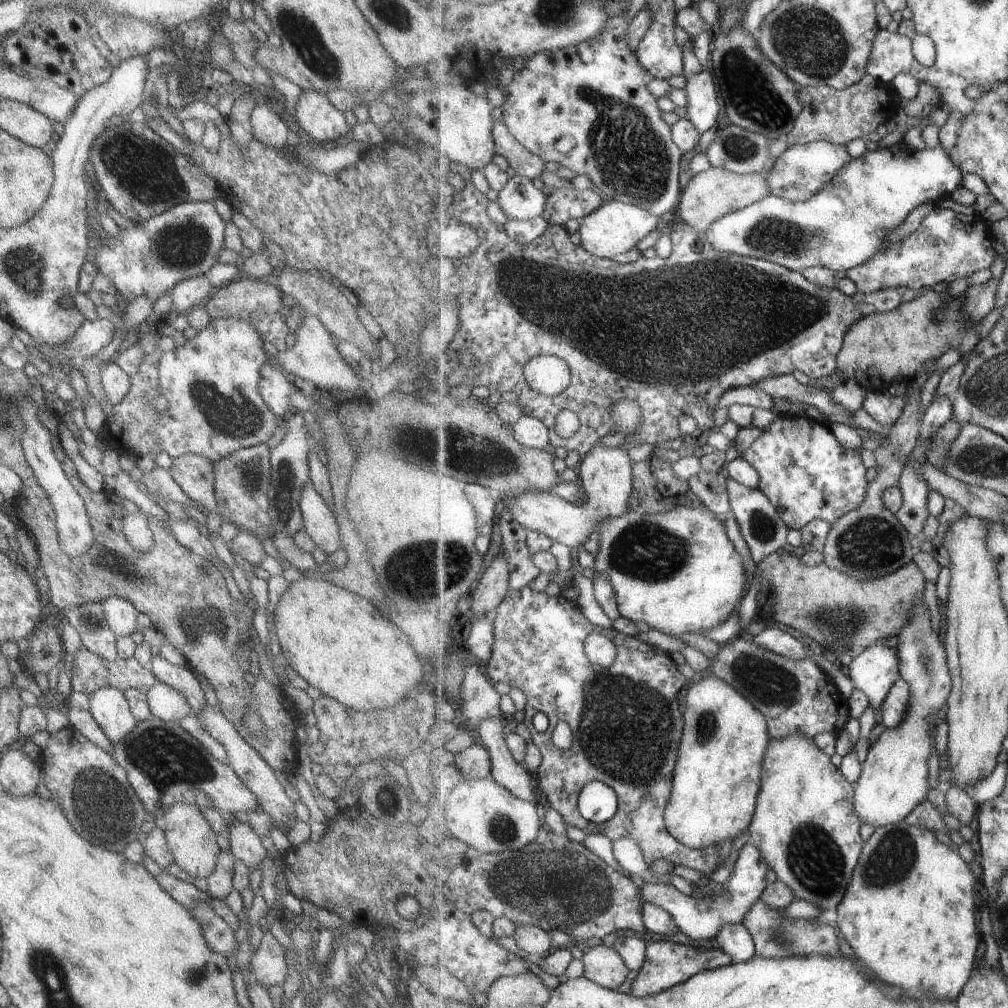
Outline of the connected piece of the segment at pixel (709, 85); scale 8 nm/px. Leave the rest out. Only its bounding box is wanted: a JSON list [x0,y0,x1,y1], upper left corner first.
[685,65,721,133]

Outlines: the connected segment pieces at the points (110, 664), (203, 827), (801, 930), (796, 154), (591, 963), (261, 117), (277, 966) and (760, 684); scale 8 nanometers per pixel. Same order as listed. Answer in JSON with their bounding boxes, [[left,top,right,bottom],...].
[[70,646,158,696],[160,803,219,878],[743,899,841,959],[766,141,852,203],[581,946,631,989],[247,104,289,150],[247,933,288,987],[709,633,849,740]]

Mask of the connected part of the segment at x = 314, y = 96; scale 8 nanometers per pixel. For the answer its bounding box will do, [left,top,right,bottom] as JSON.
[294,91,348,142]

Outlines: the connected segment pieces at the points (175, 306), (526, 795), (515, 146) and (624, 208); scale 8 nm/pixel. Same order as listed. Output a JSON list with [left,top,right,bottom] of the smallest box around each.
[[168,274,213,316],[481,718,541,806],[492,120,543,181],[578,198,664,258]]

